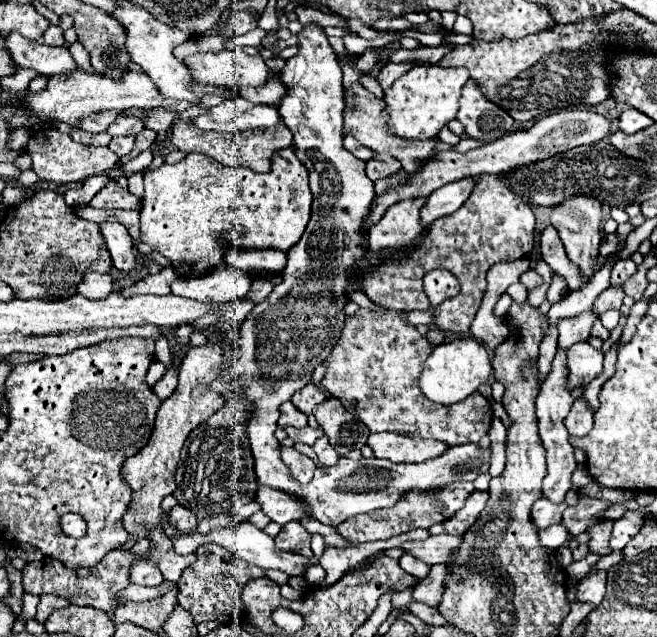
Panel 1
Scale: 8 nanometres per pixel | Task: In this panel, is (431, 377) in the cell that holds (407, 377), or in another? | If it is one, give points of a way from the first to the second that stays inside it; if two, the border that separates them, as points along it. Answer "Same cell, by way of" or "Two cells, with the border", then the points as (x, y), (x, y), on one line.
Two cells, with the border (433, 347), (432, 353), (422, 364), (422, 371), (419, 377), (422, 394), (428, 400), (440, 404), (440, 406), (452, 406), (452, 404), (463, 401)

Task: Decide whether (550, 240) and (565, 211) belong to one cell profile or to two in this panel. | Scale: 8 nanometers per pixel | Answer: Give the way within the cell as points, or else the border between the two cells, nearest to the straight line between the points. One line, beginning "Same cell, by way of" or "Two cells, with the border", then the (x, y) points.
Two cells, with the border (550, 225), (558, 231), (569, 259), (574, 264), (577, 264), (581, 277), (586, 282)

